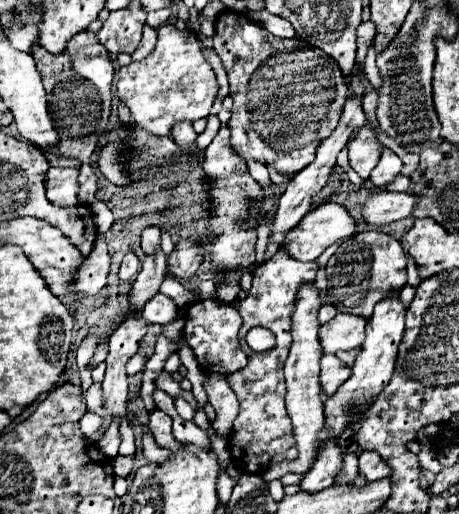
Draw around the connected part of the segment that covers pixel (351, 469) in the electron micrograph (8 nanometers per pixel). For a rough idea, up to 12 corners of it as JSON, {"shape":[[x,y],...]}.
{"shape":[[342,452],[344,466],[336,484],[352,484],[358,474],[358,454]]}

